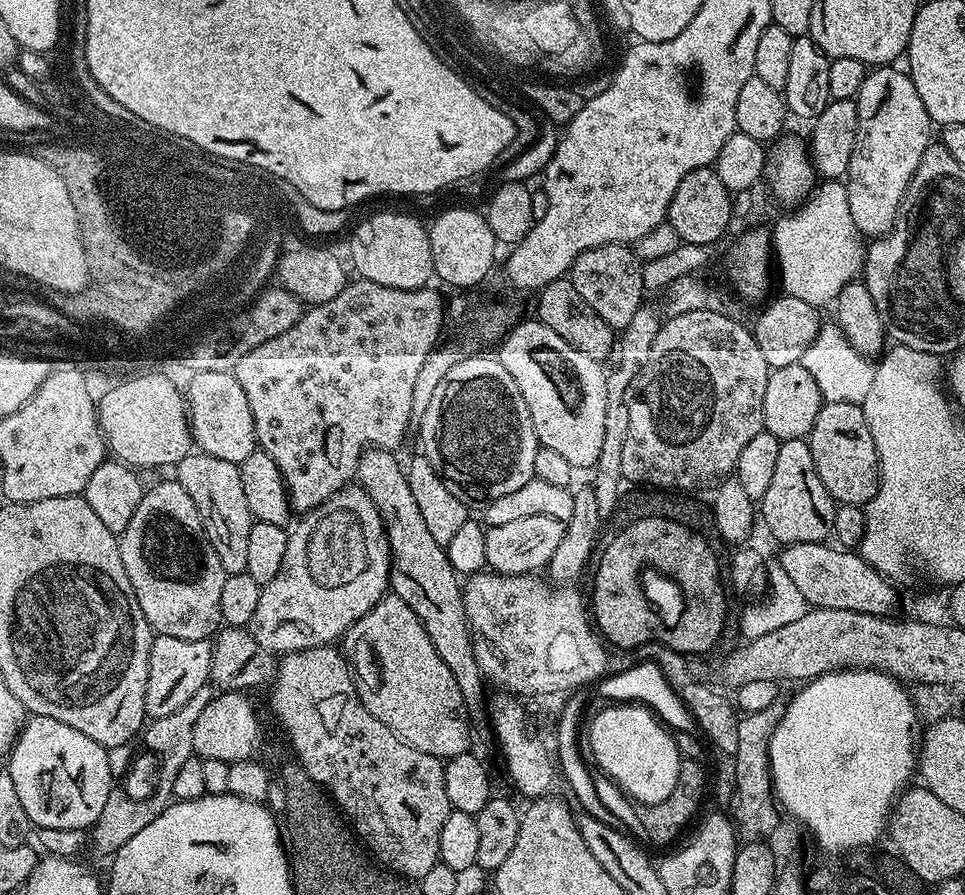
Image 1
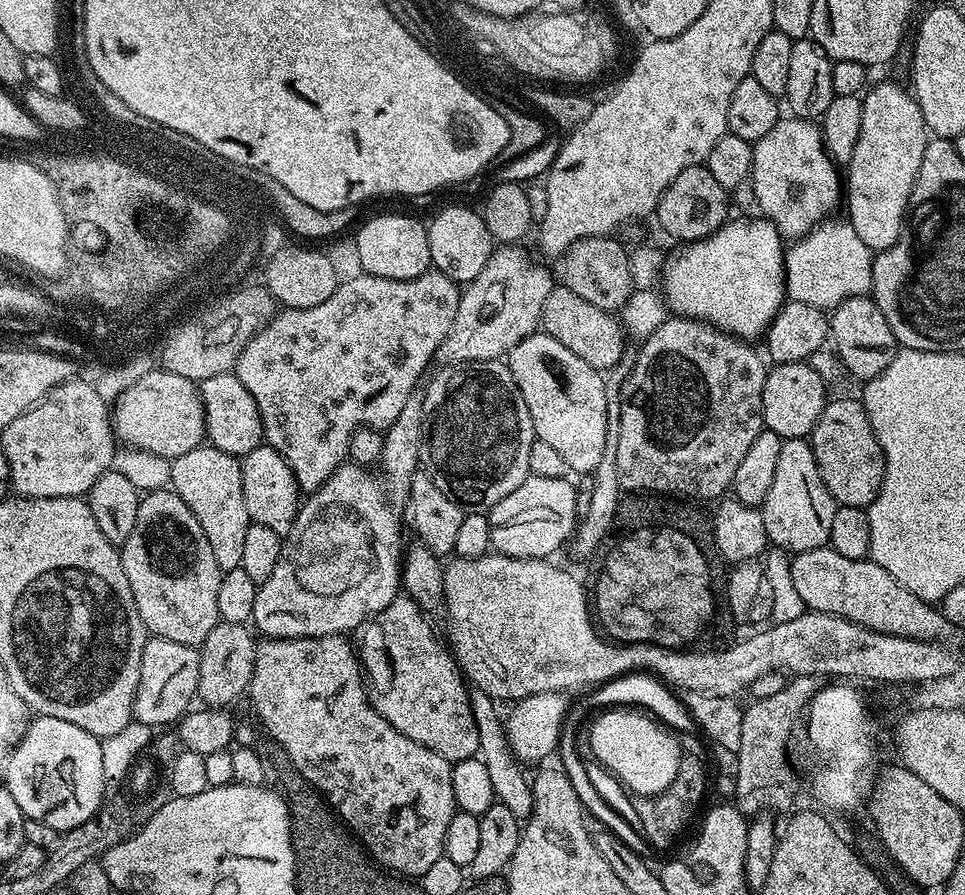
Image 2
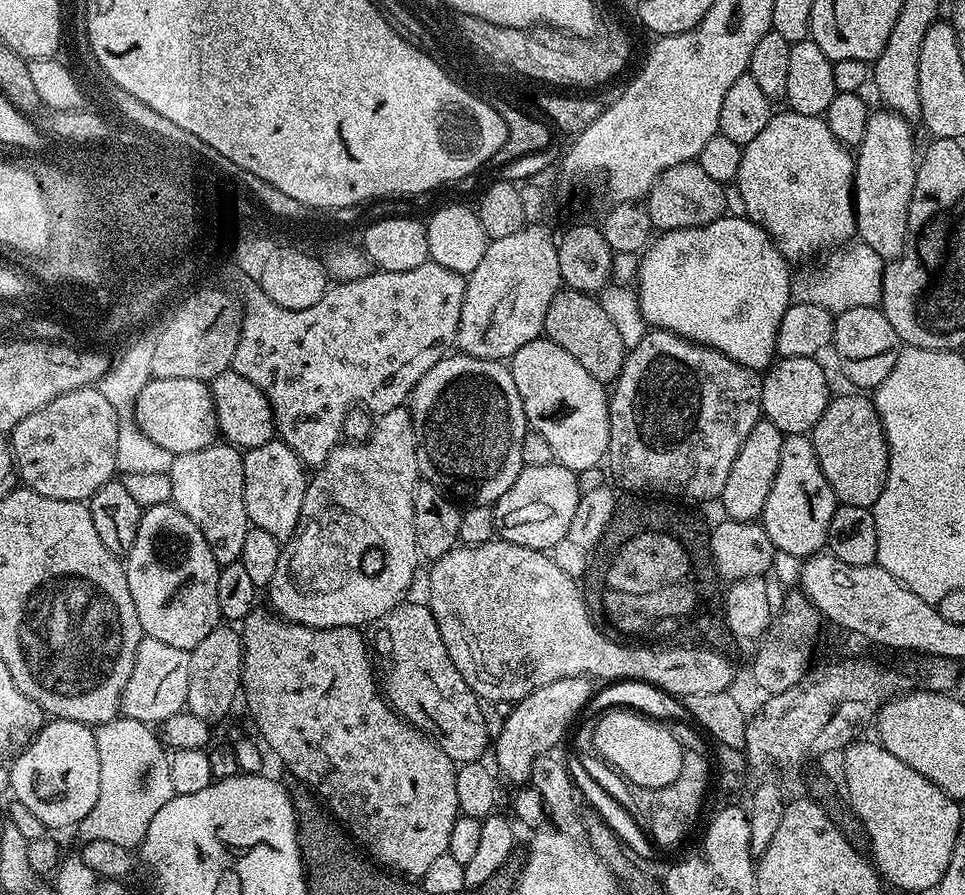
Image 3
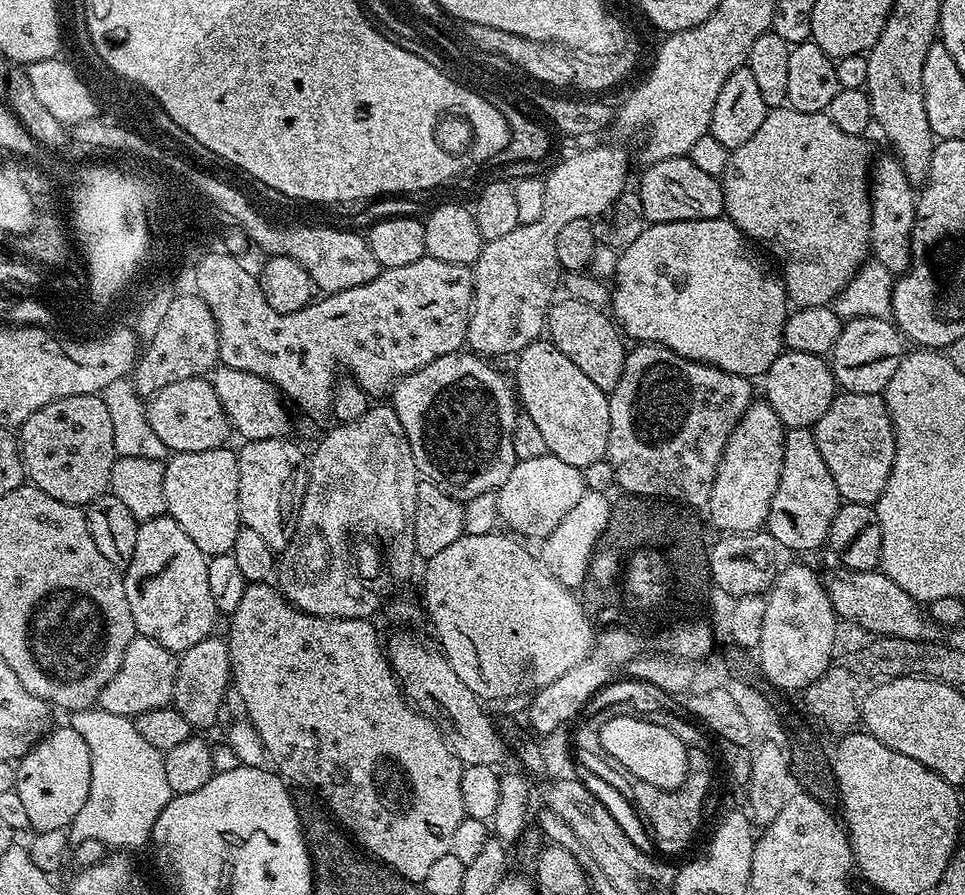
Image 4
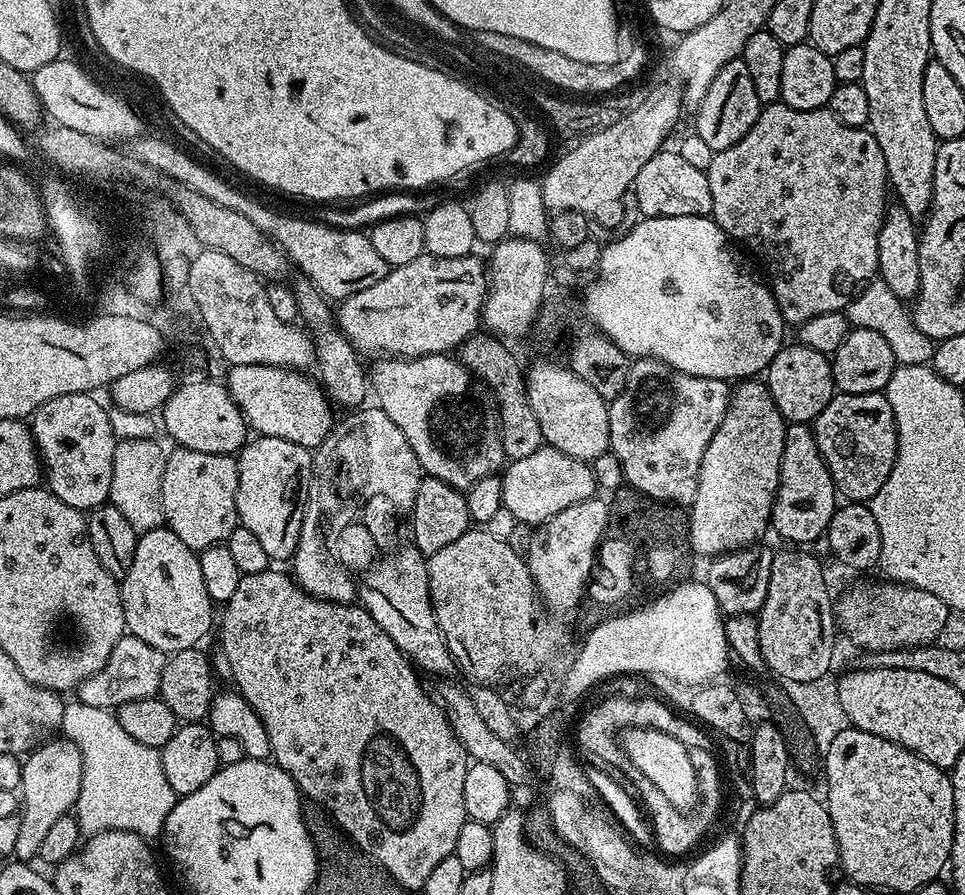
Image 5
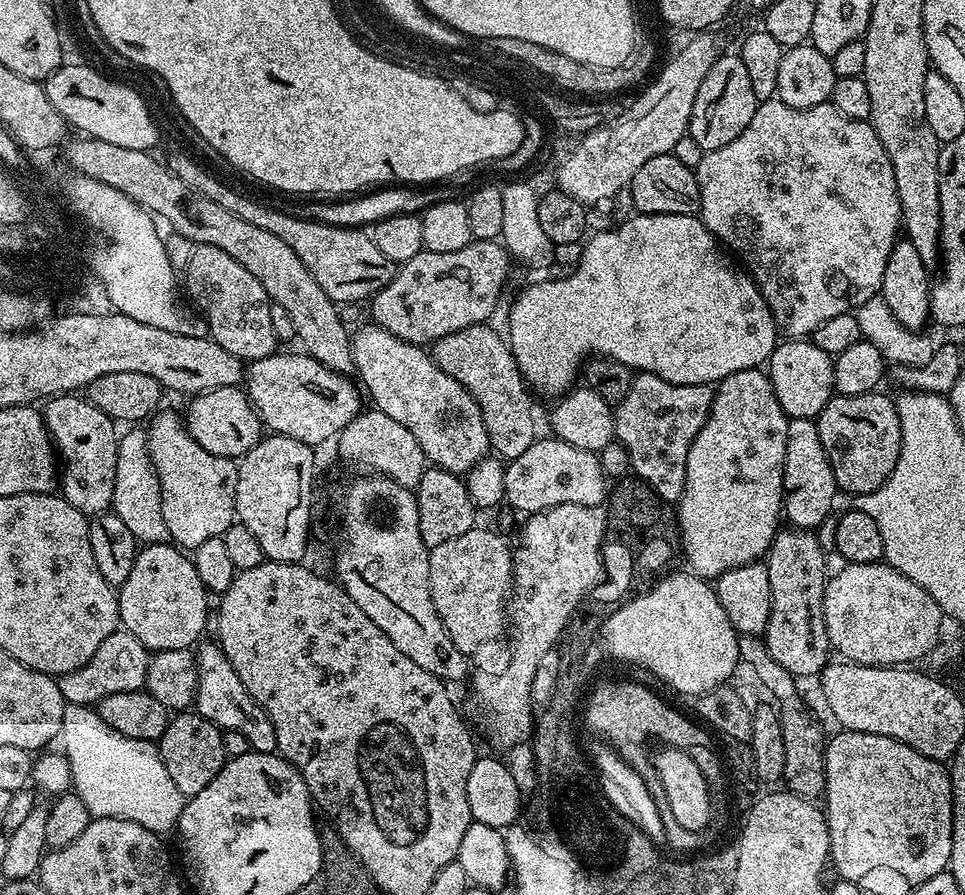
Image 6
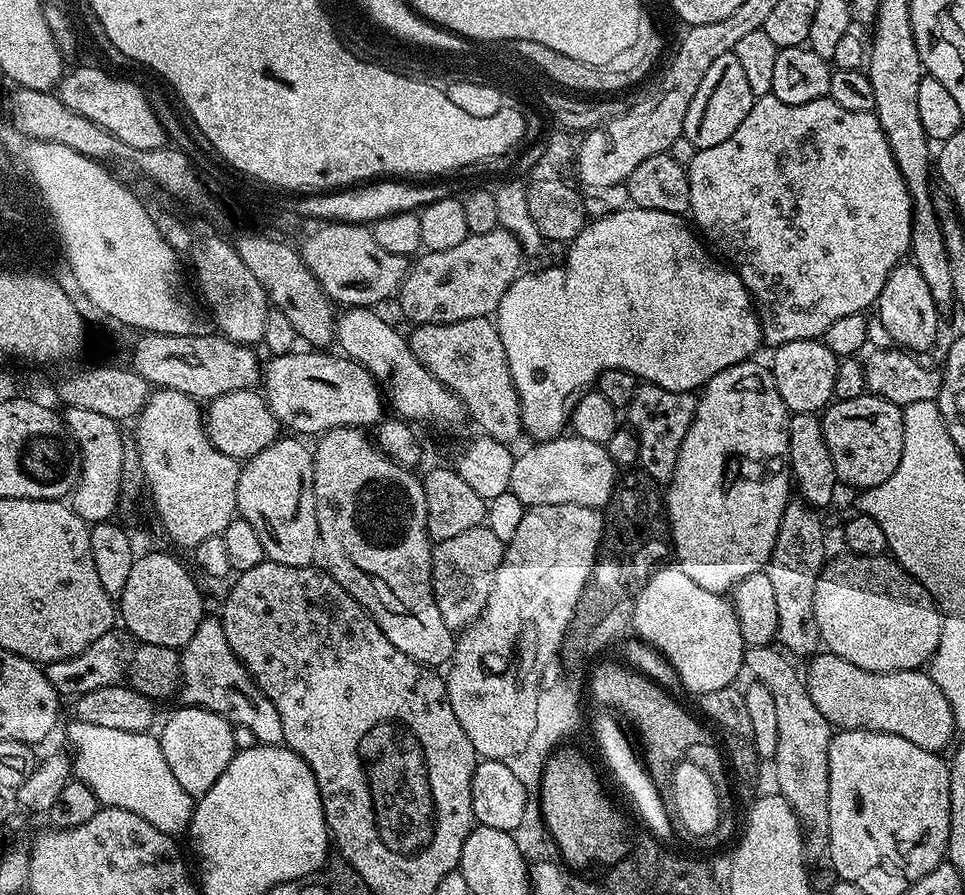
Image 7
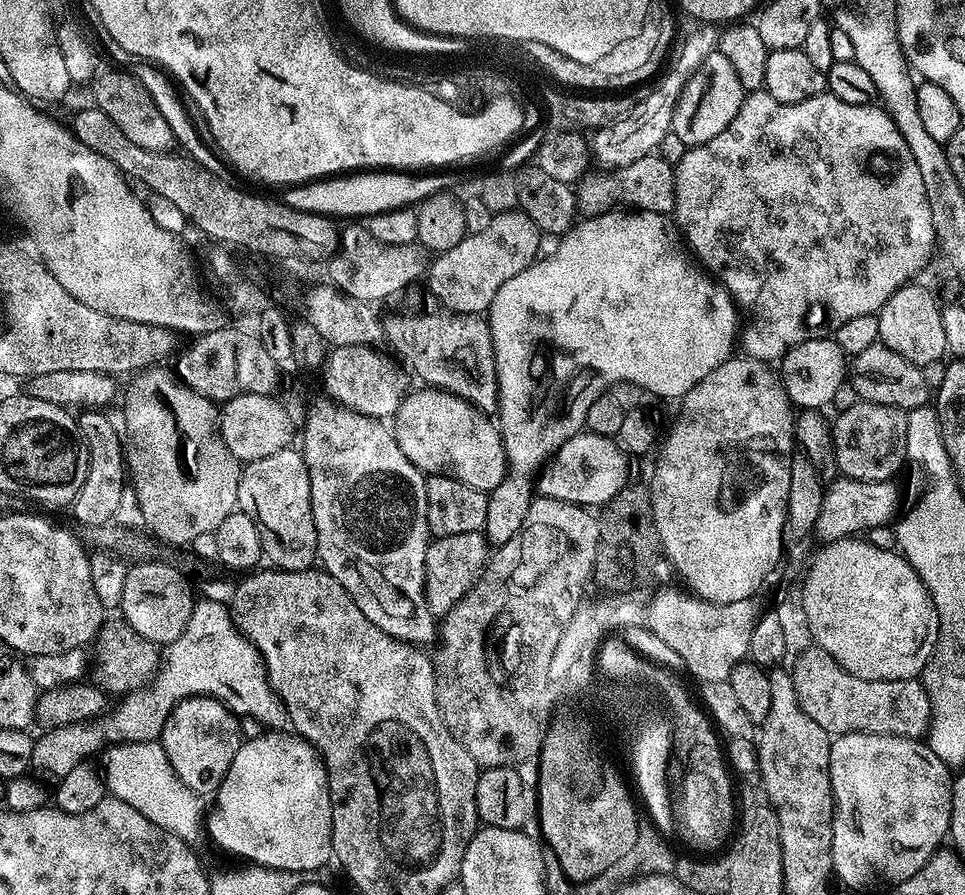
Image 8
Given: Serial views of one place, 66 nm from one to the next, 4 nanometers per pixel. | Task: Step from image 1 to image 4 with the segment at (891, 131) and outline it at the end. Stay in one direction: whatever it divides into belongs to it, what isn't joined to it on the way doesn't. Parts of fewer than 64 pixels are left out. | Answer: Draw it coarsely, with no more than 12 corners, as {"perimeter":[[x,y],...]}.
{"perimeter":[[895,155],[870,169],[871,255],[912,264],[917,193]]}

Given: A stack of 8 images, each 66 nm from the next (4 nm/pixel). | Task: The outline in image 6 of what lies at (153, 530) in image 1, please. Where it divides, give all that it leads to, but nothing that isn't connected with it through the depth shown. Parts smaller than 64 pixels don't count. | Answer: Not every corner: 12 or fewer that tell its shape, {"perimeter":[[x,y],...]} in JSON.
{"perimeter":[[144,544],[120,585],[122,628],[191,649],[210,593],[191,555]]}

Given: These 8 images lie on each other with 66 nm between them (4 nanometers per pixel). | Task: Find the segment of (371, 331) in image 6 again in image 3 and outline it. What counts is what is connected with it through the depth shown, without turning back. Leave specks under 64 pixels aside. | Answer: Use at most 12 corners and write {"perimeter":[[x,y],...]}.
{"perimeter":[[445,355],[414,386],[418,466],[487,508],[526,467],[512,370]]}

